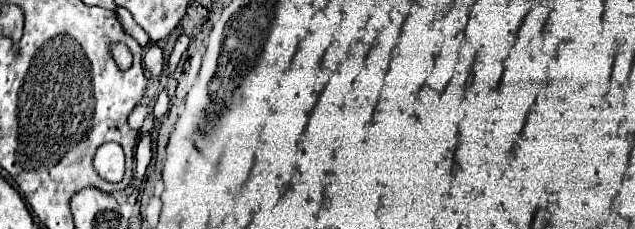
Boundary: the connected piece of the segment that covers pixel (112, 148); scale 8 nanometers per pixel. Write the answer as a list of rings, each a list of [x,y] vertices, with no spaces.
[[[115,142],[101,144],[93,156],[93,168],[107,182],[113,182],[113,184],[121,182],[125,174],[123,148],[119,148],[119,144]]]

